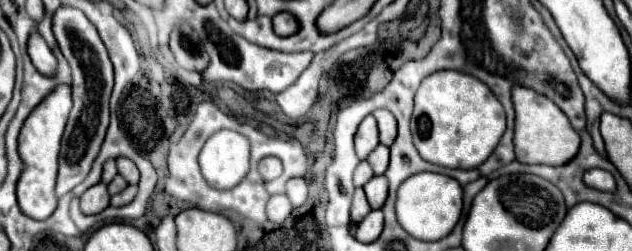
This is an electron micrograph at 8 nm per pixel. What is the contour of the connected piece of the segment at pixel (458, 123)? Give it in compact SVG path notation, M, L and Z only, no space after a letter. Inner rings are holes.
M438 71L422 81L414 97L412 135L420 155L442 167L480 167L506 131L506 113L496 95L474 75L462 71Z

